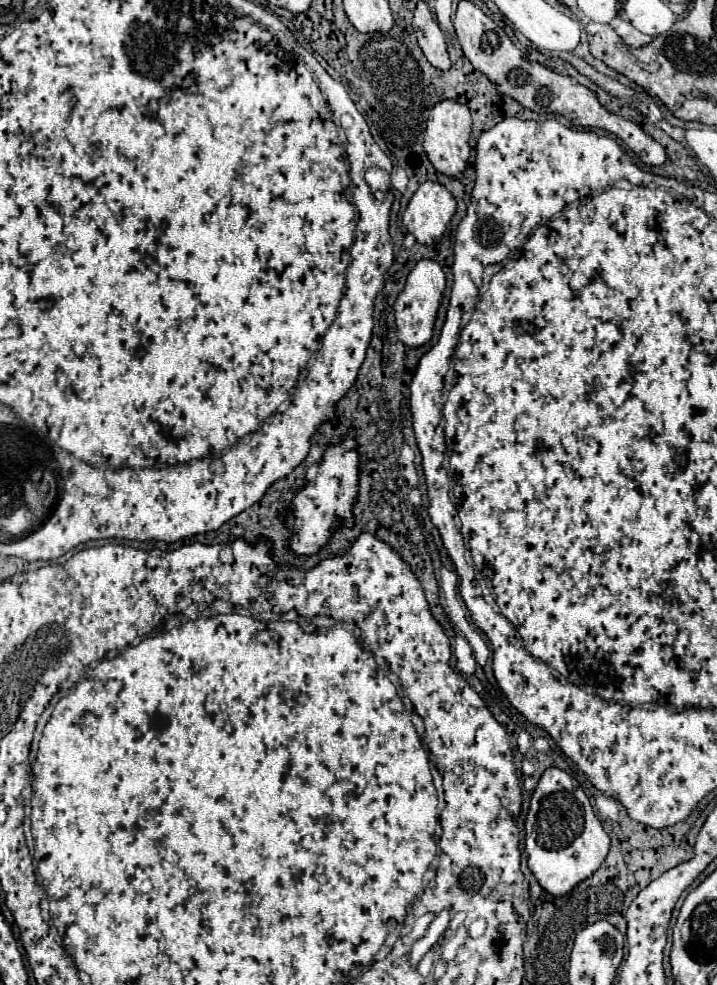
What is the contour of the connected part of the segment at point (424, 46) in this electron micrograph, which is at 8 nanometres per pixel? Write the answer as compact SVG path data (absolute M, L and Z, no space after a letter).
M418 1L416 9L414 9L412 27L414 27L414 33L418 37L418 45L420 45L422 53L426 55L426 59L434 67L438 67L442 71L448 71L452 67L452 63L444 33L440 31L436 19L432 17L432 13L430 13L430 9L424 1Z

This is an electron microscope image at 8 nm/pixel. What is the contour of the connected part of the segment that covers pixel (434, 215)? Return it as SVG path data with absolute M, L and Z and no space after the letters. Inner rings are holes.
M426 181L412 195L402 223L418 243L434 245L442 239L454 213L456 199L452 193L436 181Z

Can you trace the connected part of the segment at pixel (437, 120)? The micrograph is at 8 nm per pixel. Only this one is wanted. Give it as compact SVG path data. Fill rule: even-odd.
M440 101L430 109L430 117L426 123L422 145L424 145L424 151L430 159L430 163L440 173L454 177L466 169L468 157L470 157L470 145L468 145L470 127L472 127L472 119L470 119L470 111L466 105L460 105L456 101Z

